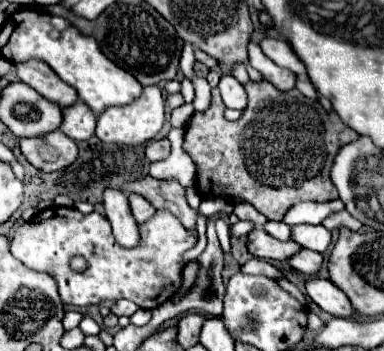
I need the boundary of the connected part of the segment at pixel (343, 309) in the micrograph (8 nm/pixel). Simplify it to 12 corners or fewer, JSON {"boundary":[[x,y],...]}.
{"boundary":[[309,277],[307,295],[333,317],[355,317],[349,299],[329,279]]}

